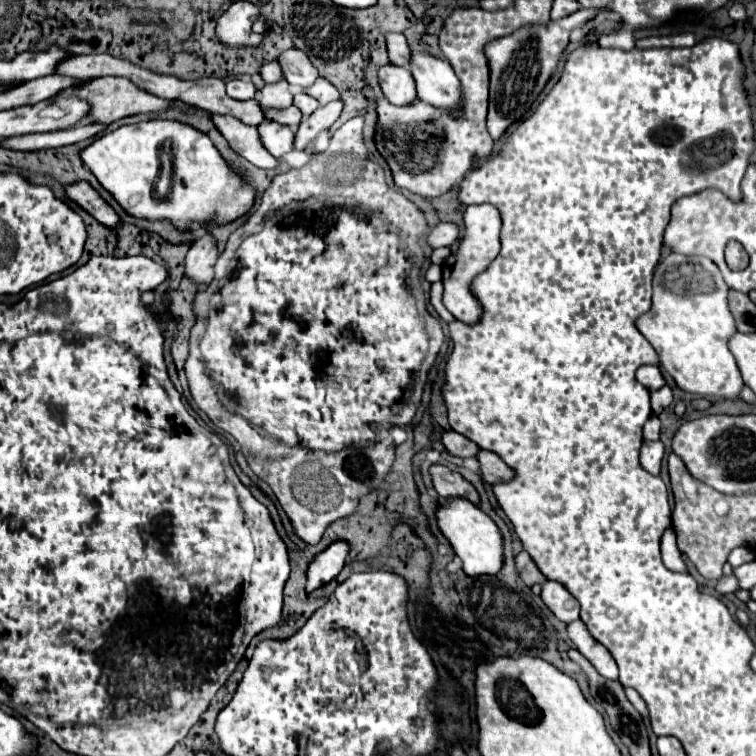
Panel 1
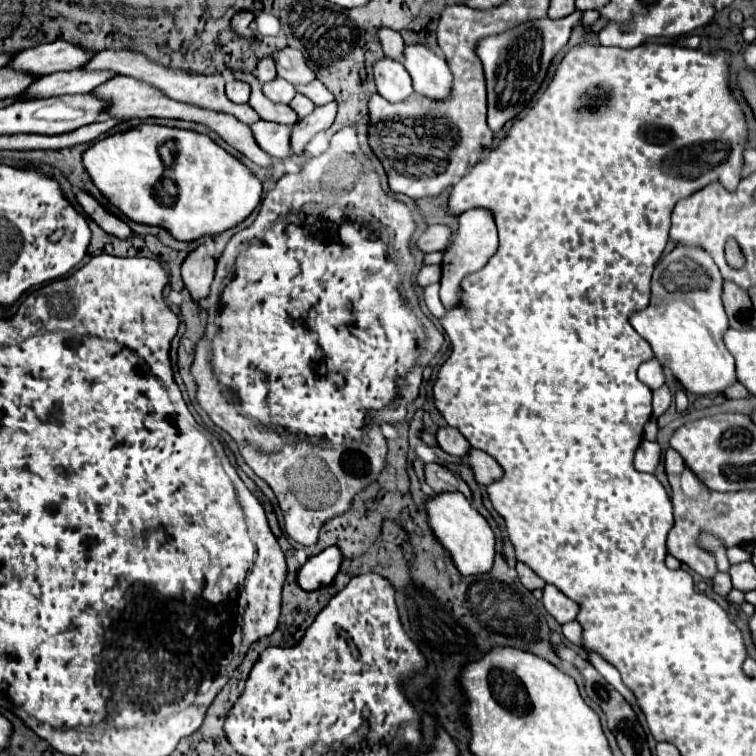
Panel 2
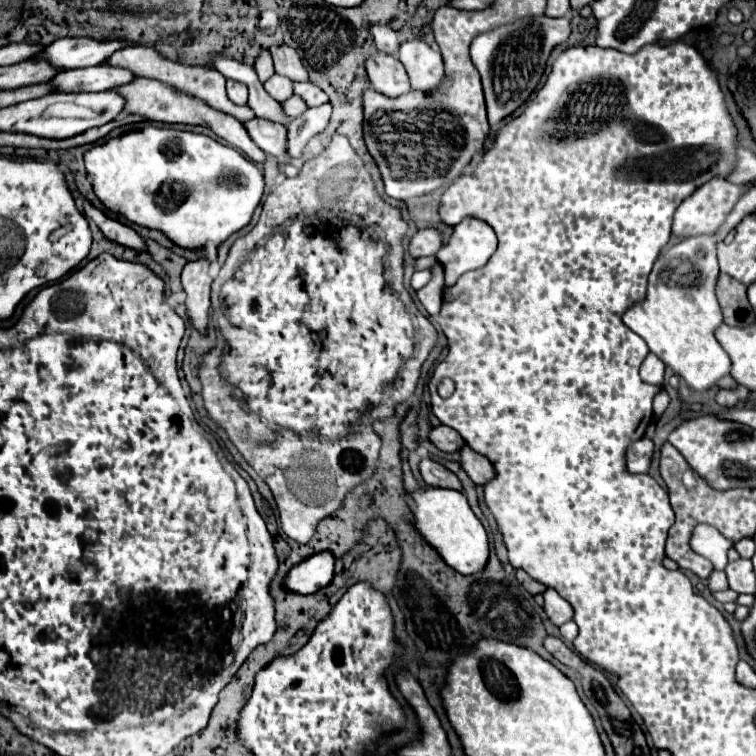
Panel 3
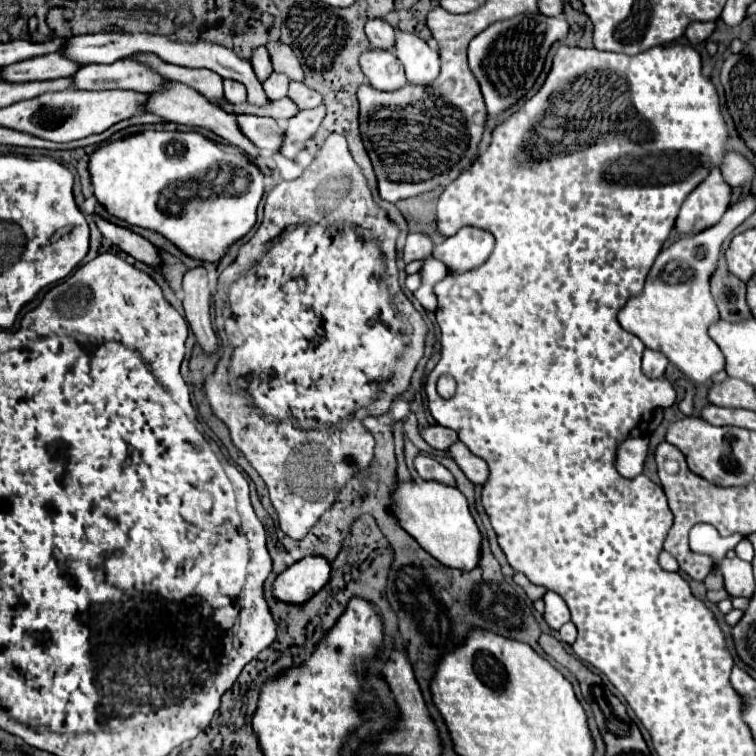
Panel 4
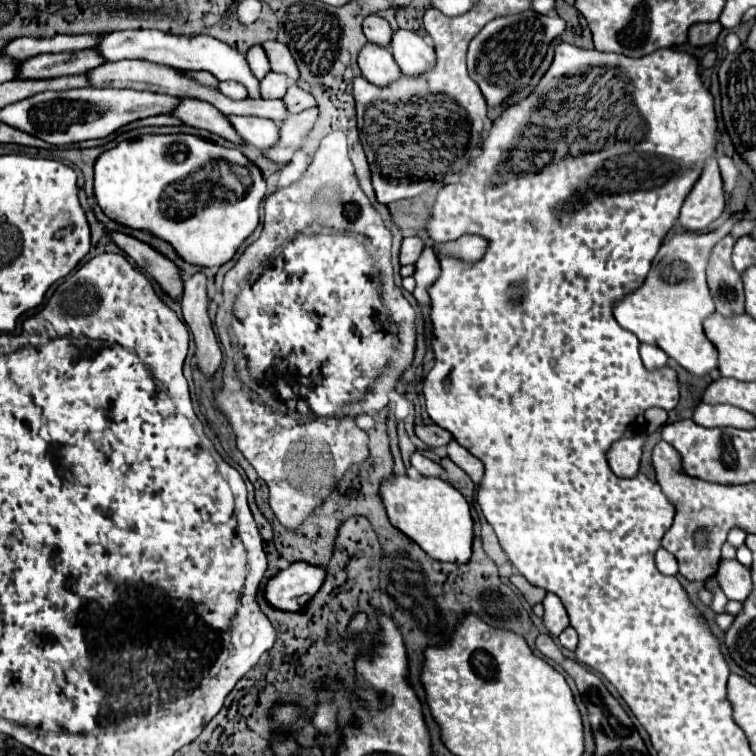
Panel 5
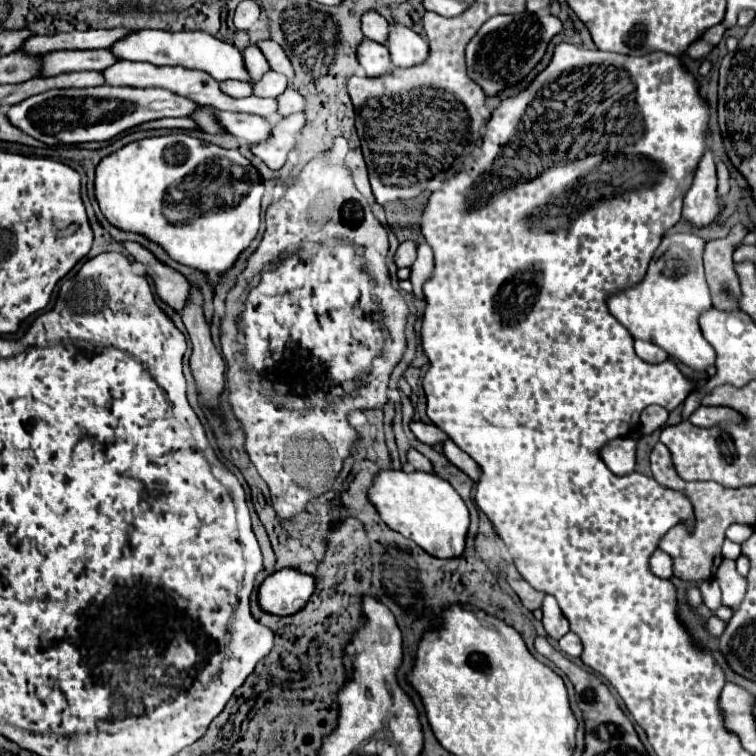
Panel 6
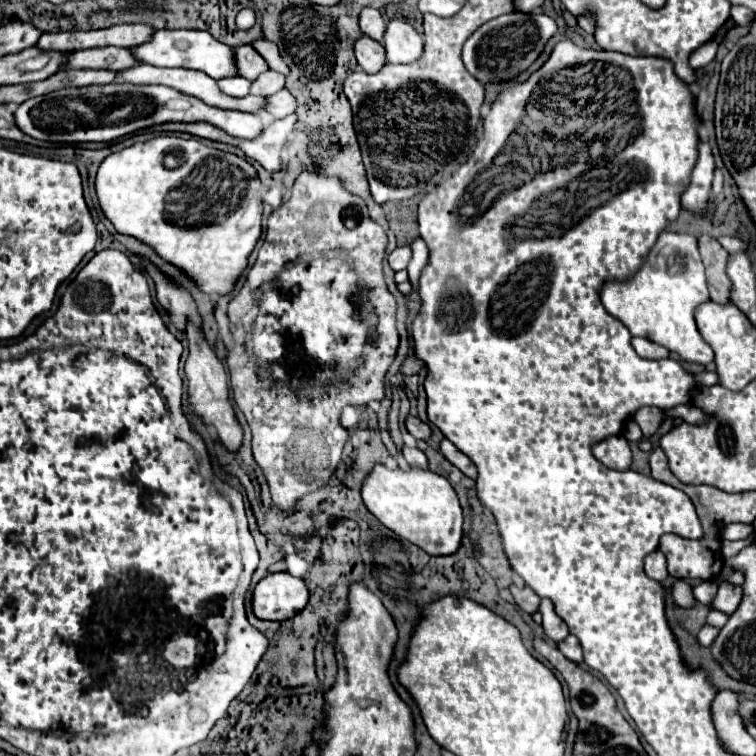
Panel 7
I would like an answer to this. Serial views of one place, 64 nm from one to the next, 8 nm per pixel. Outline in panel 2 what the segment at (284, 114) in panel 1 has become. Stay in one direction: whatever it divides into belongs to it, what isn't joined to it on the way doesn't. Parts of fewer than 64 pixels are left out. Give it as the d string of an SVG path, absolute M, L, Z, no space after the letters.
M232 72L234 78L238 80L244 80L252 86L252 96L250 96L250 106L260 114L262 120L270 120L270 122L278 122L278 124L296 124L298 120L298 114L292 112L290 106L284 106L284 104L274 104L270 102L268 98L264 98L262 94L262 84L256 80L254 74L244 74L244 72Z

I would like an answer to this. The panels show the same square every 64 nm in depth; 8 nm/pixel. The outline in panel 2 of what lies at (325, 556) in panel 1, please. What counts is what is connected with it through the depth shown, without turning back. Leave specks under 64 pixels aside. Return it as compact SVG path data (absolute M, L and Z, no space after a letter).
M326 548L320 554L308 558L308 562L300 568L298 584L306 592L328 586L334 580L336 572L340 570L340 564L342 564L340 548Z

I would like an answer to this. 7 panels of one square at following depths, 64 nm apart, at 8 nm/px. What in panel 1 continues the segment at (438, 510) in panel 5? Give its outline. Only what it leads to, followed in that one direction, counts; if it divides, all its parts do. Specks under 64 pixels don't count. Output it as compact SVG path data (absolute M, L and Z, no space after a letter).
M448 500L448 506L440 506L436 512L438 526L444 536L454 546L456 556L462 560L462 568L468 576L482 576L482 574L496 574L504 566L504 538L496 522L484 514L478 506L472 506L468 500Z

